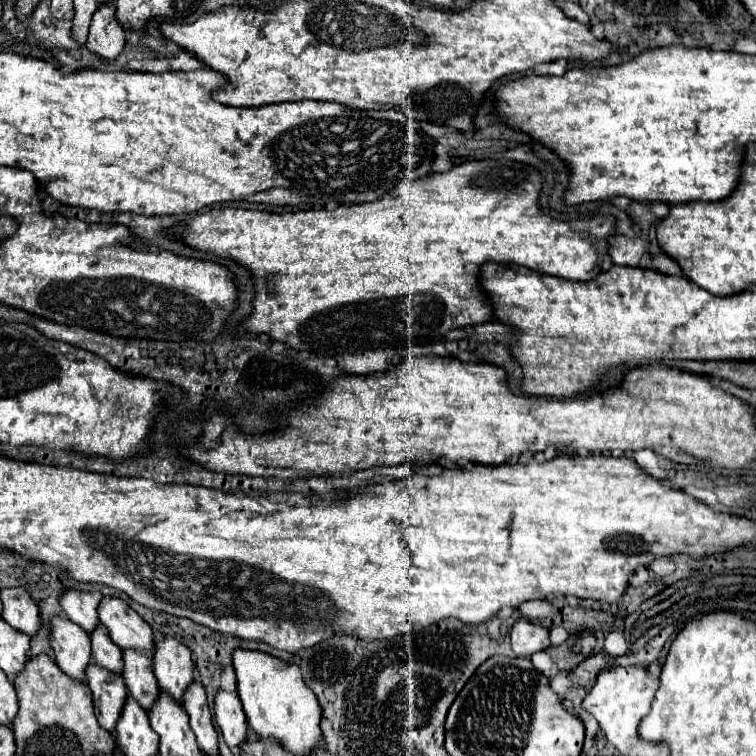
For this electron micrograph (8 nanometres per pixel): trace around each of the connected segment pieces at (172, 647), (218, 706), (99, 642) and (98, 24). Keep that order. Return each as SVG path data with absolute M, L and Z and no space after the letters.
M163 636L159 642L155 642L153 674L159 688L181 702L185 688L193 682L191 650L173 636Z
M225 690L215 694L215 720L231 752L239 754L239 744L247 738L247 718L237 694Z
M97 624L95 630L89 634L91 638L91 652L93 652L93 662L115 672L121 674L123 670L123 658L121 658L121 650L119 646L113 644L113 640L107 634L107 628L103 624Z
M101 4L93 14L87 48L101 58L117 58L125 46L125 30L115 16L115 4Z

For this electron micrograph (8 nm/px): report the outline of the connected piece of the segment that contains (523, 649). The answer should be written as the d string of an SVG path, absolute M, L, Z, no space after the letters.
M517 620L511 630L511 646L517 656L529 658L531 654L547 650L551 646L549 630L543 624L535 624L529 620Z

